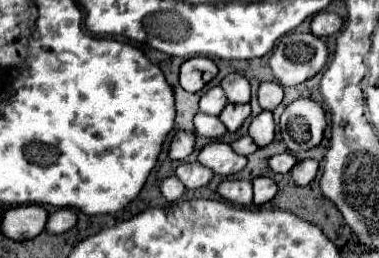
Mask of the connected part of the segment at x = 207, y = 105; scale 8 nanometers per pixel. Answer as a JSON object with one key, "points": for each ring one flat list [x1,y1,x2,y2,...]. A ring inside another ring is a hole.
{"points":[[213,87,201,97,199,111,207,113,207,115,219,115,225,105,227,105,227,97,225,97,223,89,221,87]]}

